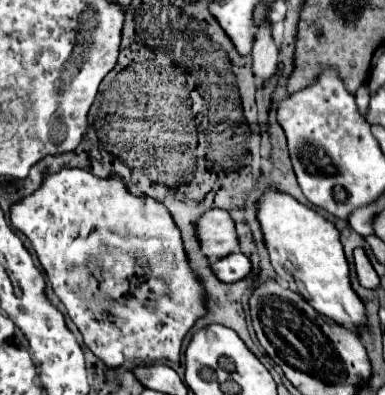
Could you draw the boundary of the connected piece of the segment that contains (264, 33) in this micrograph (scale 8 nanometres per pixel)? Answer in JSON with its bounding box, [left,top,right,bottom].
[252,23,278,83]

